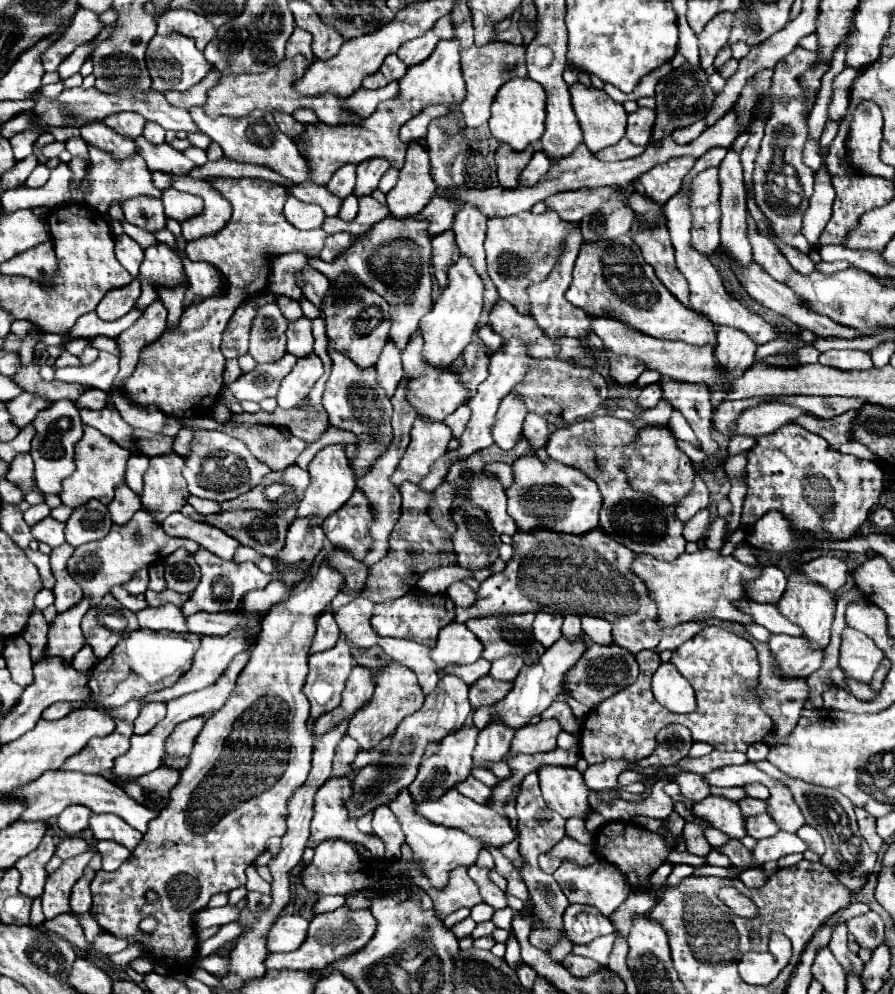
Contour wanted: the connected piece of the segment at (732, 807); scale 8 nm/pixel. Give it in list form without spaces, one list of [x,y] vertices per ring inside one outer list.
[[[708,795],[702,801],[694,801],[692,811],[732,839],[742,839],[746,835],[746,819],[738,809],[738,803],[728,797]]]

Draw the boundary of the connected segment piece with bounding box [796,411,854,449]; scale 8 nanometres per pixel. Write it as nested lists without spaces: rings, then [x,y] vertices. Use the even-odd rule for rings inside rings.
[[[854,411],[838,415],[830,421],[822,421],[822,419],[816,419],[810,415],[802,415],[802,417],[798,417],[796,423],[800,427],[820,435],[822,439],[826,439],[832,449],[838,449],[842,443],[846,443],[850,439],[850,419],[852,417],[854,417]]]

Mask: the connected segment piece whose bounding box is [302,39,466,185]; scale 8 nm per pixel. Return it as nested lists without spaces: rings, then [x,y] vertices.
[[[444,39],[438,41],[432,57],[422,61],[422,65],[412,65],[408,67],[406,75],[400,79],[400,91],[398,97],[392,101],[384,101],[378,105],[378,109],[358,125],[308,125],[306,133],[302,135],[308,143],[310,149],[304,155],[310,163],[310,177],[318,185],[326,185],[336,169],[340,169],[346,163],[360,163],[372,157],[382,157],[388,159],[392,167],[402,169],[404,165],[404,155],[406,155],[406,143],[400,141],[398,131],[400,127],[418,115],[424,107],[434,105],[434,103],[462,103],[466,93],[466,83],[460,71],[460,51],[458,51],[458,41],[454,39]]]

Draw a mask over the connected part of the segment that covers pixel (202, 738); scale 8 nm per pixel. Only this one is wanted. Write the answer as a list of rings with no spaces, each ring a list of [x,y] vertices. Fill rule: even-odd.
[[[318,565],[318,571],[316,575],[312,577],[312,581],[302,589],[294,589],[294,593],[290,595],[290,599],[278,603],[274,609],[270,609],[270,613],[262,619],[262,631],[258,635],[258,641],[256,641],[256,647],[252,651],[252,657],[248,661],[248,665],[244,667],[244,671],[240,673],[238,677],[238,685],[230,697],[230,701],[220,709],[216,711],[204,725],[204,729],[200,731],[196,743],[194,743],[194,749],[190,753],[190,761],[188,761],[188,767],[182,771],[182,777],[180,777],[180,783],[170,791],[170,803],[166,809],[162,809],[158,813],[158,817],[154,817],[154,821],[150,821],[148,825],[148,831],[144,833],[144,839],[138,843],[138,847],[132,851],[132,855],[128,857],[126,865],[122,865],[122,869],[114,871],[114,873],[106,873],[106,871],[98,871],[92,879],[92,899],[94,899],[94,905],[92,905],[92,917],[98,921],[98,925],[102,929],[106,929],[108,933],[116,935],[116,937],[124,937],[124,939],[130,939],[134,943],[142,943],[146,945],[148,953],[152,953],[152,957],[156,959],[166,959],[166,961],[178,961],[178,965],[168,965],[170,969],[184,969],[186,973],[192,971],[194,963],[192,963],[192,957],[198,953],[198,943],[194,939],[194,927],[192,927],[192,917],[202,911],[210,897],[214,893],[230,893],[232,889],[236,887],[242,887],[246,883],[246,869],[256,861],[258,855],[262,855],[266,851],[266,843],[268,839],[272,839],[274,835],[282,835],[286,833],[286,801],[294,795],[294,791],[298,789],[298,785],[302,785],[302,781],[306,781],[308,773],[310,773],[310,757],[312,757],[312,733],[308,729],[308,719],[310,719],[310,703],[306,699],[306,695],[302,693],[302,687],[304,687],[304,679],[308,675],[308,651],[310,651],[310,645],[312,645],[312,637],[314,637],[314,631],[316,631],[316,625],[314,625],[314,619],[324,611],[328,609],[330,601],[336,597],[338,589],[342,587],[342,575],[336,573],[334,569],[330,569],[328,565]],[[272,723],[278,723],[280,729],[268,729]],[[146,891],[156,891],[160,895],[160,901],[158,905],[142,905],[142,895]],[[144,917],[156,917],[158,919],[158,927],[154,933],[142,933],[138,929],[140,921]]]

